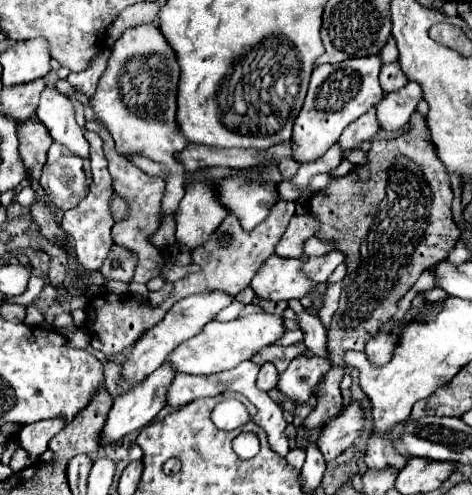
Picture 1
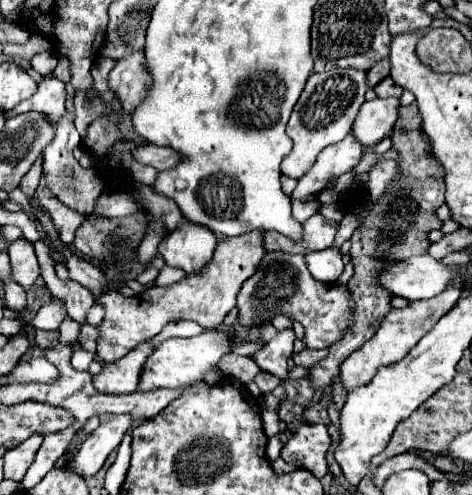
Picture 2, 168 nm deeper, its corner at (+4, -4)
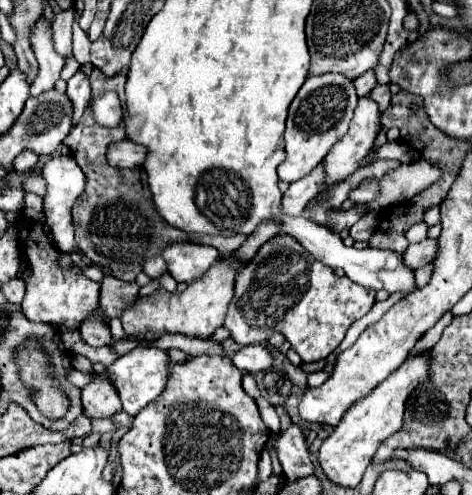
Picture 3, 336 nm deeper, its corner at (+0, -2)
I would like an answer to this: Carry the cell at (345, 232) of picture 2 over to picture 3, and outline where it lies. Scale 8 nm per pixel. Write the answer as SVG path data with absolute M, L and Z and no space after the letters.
M418 159L412 165L400 165L398 169L386 173L380 179L380 195L376 197L376 211L406 203L418 191L430 187L440 177L440 167L428 163L426 159Z

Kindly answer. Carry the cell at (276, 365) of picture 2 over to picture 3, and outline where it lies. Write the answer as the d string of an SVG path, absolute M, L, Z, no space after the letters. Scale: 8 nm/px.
M246 345L234 355L234 365L248 373L268 371L272 369L272 355L266 345Z

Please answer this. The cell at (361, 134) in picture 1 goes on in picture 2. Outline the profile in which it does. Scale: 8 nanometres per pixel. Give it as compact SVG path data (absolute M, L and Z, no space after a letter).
M350 131L344 141L324 149L314 163L314 167L298 179L298 187L292 191L292 199L308 201L316 197L322 189L330 187L342 173L352 171L362 159L362 145L356 141L356 135Z

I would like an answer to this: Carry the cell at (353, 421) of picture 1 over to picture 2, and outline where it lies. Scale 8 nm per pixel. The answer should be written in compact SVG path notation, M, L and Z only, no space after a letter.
M300 425L292 439L282 449L282 459L286 463L298 463L312 471L318 479L328 471L326 455L332 447L326 425Z

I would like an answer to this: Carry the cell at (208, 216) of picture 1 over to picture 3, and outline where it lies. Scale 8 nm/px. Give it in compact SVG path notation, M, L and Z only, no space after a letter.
M174 243L164 249L162 257L168 265L168 273L178 283L192 283L216 263L220 253L214 247L200 243Z

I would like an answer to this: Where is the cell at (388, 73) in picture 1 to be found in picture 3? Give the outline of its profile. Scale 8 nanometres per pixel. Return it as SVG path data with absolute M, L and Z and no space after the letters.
M376 85L376 87L372 89L370 97L378 103L380 113L384 113L384 111L386 111L386 107L390 105L390 89L388 89L388 85Z

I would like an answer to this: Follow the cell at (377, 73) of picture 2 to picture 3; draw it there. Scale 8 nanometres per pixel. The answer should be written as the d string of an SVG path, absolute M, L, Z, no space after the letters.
M366 71L364 75L360 75L360 77L354 81L354 87L356 87L356 95L366 97L366 95L370 93L370 89L374 89L374 87L376 87L374 73L372 73L372 71Z

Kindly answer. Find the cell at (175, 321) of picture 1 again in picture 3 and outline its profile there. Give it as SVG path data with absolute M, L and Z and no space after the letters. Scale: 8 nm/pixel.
M96 377L82 389L82 409L88 419L106 419L120 413L122 403L114 387L104 377Z

